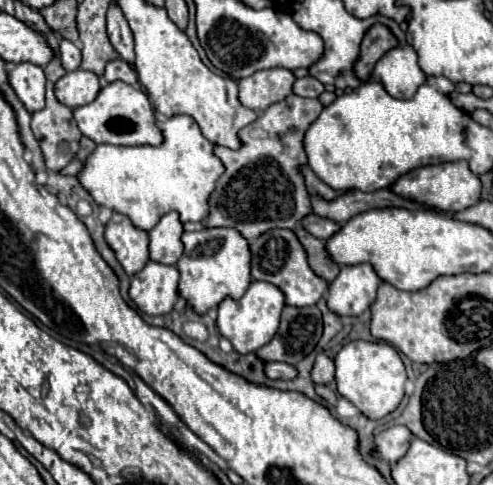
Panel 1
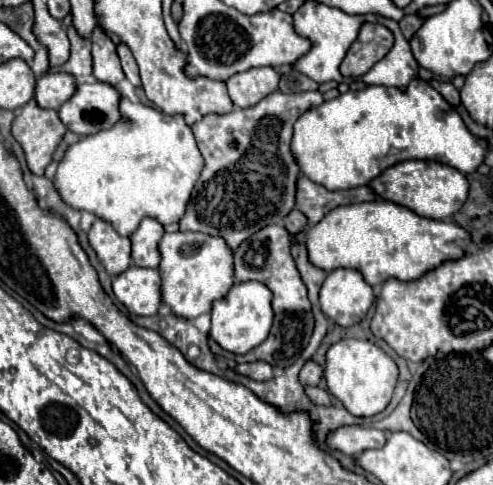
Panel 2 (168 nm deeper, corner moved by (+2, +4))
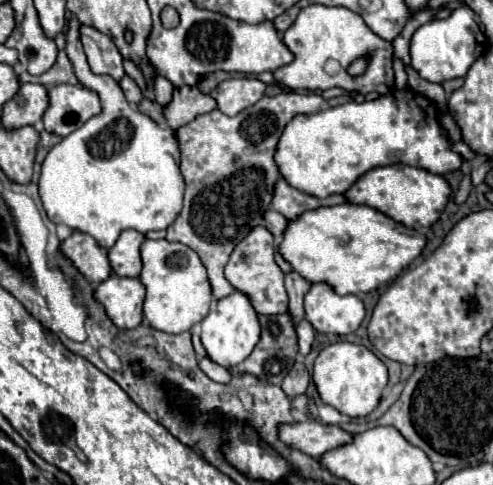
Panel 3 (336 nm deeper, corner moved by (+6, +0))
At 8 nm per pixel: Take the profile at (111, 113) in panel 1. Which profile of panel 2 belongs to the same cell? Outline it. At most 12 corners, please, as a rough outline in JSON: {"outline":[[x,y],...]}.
{"outline":[[82,83],[58,113],[84,137],[122,121],[122,93]]}

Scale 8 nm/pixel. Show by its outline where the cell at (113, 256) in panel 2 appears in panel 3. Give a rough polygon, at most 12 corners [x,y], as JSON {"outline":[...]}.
{"outline":[[74,231],[60,251],[92,285],[112,273],[108,251]]}

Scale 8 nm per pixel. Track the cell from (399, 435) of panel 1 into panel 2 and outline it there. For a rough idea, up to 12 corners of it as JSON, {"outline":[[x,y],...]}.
{"outline":[[340,427],[328,445],[346,455],[382,449],[390,433]]}

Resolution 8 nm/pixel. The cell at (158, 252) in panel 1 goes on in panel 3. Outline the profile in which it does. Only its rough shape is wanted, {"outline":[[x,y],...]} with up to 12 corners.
{"outline":[[128,229],[108,249],[120,277],[140,275],[140,241]]}

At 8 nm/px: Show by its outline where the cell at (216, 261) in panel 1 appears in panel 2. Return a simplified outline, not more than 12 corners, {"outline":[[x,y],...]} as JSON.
{"outline":[[166,233],[162,301],[210,313],[236,283],[222,237]]}

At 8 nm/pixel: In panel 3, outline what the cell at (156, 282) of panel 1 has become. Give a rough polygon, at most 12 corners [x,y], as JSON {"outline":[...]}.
{"outline":[[110,275],[94,289],[116,327],[142,323],[144,285]]}

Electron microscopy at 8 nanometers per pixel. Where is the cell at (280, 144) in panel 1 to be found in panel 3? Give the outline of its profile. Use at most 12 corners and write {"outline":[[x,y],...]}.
{"outline":[[314,93],[264,95],[176,129],[186,191],[166,239],[200,255],[216,299],[264,223],[276,141]]}

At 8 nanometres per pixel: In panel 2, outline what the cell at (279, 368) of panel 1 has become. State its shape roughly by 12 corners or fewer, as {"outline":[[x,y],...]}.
{"outline":[[266,361],[244,363],[236,373],[268,381],[274,367]]}

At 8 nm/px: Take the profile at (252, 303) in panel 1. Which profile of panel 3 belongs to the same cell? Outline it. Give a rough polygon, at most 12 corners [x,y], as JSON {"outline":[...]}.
{"outline":[[244,293],[218,299],[200,339],[214,363],[232,369],[260,339]]}

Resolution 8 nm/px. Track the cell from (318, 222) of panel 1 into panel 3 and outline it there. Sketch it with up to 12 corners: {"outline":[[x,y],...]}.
{"outline":[[274,209],[264,213],[264,225],[276,239],[282,237],[284,215]]}

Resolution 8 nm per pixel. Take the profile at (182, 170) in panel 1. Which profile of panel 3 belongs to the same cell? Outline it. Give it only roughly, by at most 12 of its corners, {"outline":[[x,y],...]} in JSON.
{"outline":[[66,55],[102,111],[48,151],[52,223],[110,249],[158,231],[184,195],[172,129]]}

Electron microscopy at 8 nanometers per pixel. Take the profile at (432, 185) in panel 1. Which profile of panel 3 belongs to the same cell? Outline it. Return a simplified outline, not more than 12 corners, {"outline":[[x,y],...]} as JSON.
{"outline":[[410,165],[374,167],[344,193],[422,229],[438,221],[450,185]]}

